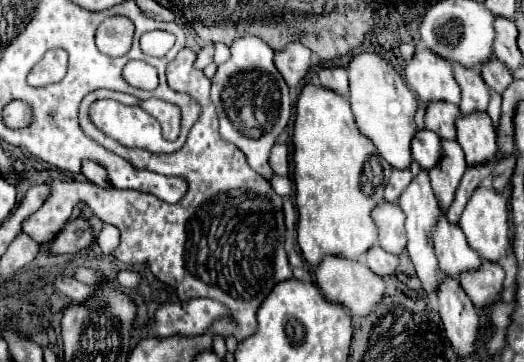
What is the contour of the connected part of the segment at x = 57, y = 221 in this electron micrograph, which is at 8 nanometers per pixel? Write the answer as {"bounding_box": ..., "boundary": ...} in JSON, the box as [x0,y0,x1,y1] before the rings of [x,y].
{"bounding_box":[24,48,292,340],"boundary":[[[184,48],[166,70],[168,86],[192,96],[192,100],[200,104],[200,120],[192,126],[186,144],[172,154],[158,156],[146,150],[126,148],[94,126],[89,117],[94,100],[112,98],[122,104],[132,104],[132,96],[128,94],[112,90],[90,92],[80,103],[78,115],[84,134],[100,146],[123,157],[137,169],[186,178],[188,192],[176,204],[168,204],[152,194],[136,190],[102,188],[92,182],[56,178],[46,182],[50,192],[44,204],[24,220],[24,232],[39,244],[48,242],[68,221],[74,204],[84,202],[104,224],[112,224],[120,230],[122,240],[114,252],[115,261],[126,266],[150,266],[160,282],[176,288],[182,302],[210,298],[228,306],[230,316],[212,326],[236,326],[232,336],[244,340],[256,330],[256,310],[272,286],[292,278],[292,268],[284,252],[282,198],[246,164],[246,158],[238,148],[220,138],[218,116],[210,102],[210,80],[192,66],[194,58],[196,54]]]}

